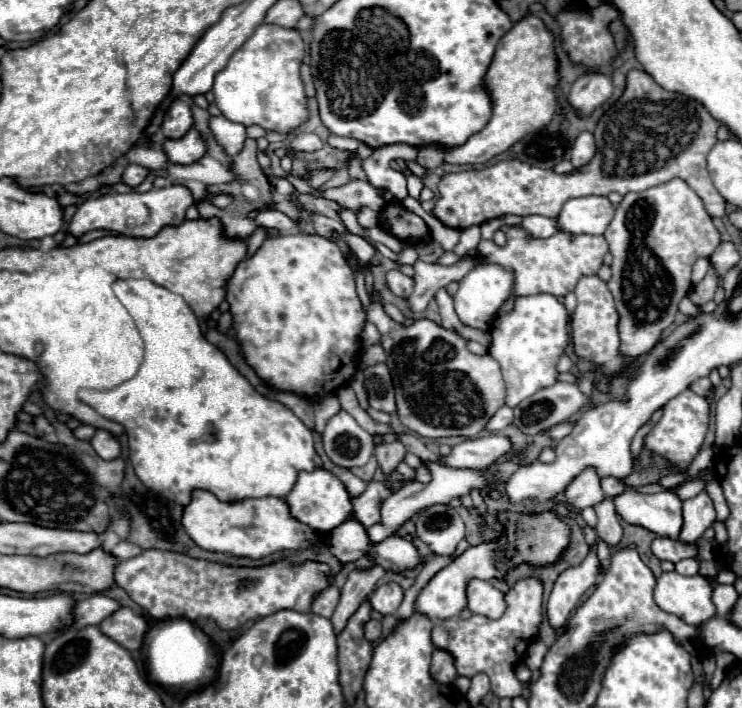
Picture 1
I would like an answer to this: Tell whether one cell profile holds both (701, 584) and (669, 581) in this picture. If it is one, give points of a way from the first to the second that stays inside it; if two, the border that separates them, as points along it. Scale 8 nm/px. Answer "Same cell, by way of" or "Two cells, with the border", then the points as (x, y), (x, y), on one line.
Same cell, by way of (685, 583)

